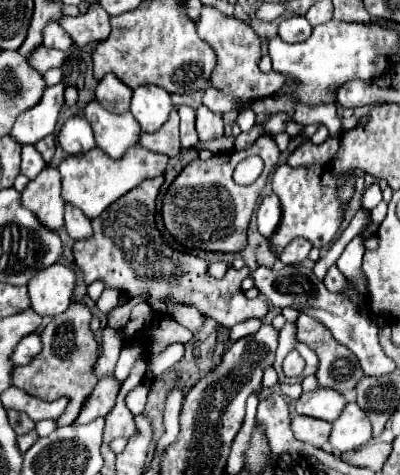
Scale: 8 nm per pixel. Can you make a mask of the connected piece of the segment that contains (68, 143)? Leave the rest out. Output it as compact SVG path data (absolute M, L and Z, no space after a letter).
M71 116L65 120L59 132L59 144L67 154L81 154L95 146L95 138L89 122L83 116Z

